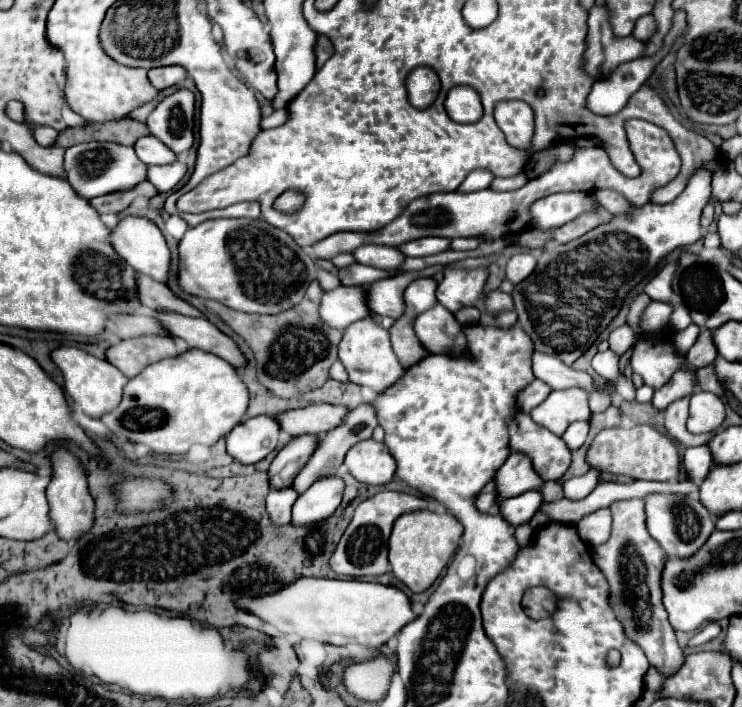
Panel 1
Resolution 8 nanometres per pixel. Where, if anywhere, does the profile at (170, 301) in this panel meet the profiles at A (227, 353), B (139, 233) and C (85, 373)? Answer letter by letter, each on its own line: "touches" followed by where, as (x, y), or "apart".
A: touches (177, 312)
B: touches (150, 277)
C: apart

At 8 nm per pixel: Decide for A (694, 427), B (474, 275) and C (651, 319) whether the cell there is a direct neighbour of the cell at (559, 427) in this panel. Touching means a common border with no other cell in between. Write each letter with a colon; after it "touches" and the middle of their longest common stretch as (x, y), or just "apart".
A: apart
B: apart
C: apart

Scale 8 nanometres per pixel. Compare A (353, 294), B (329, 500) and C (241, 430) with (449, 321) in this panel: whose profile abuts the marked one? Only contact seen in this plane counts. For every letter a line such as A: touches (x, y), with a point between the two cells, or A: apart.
A: apart
B: apart
C: apart

